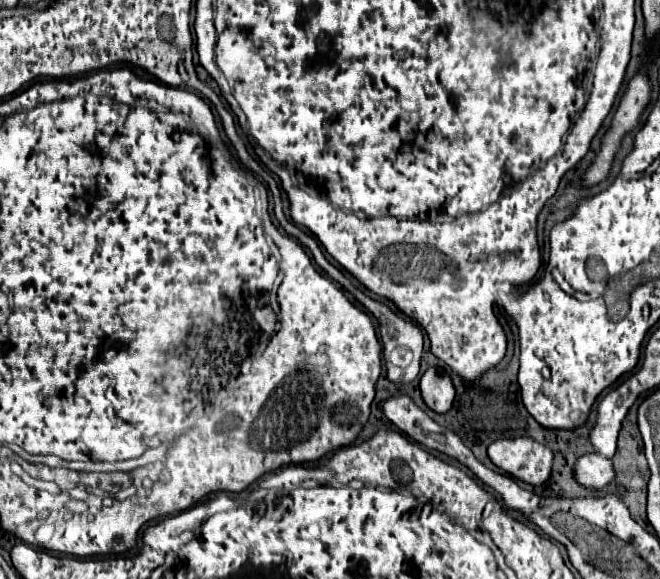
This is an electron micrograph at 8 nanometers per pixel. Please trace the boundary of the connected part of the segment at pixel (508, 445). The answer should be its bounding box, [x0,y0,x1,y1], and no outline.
[487,438,551,486]

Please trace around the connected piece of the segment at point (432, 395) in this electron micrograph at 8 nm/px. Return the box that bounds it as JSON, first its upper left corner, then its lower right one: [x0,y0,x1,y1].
[421,368,455,414]

